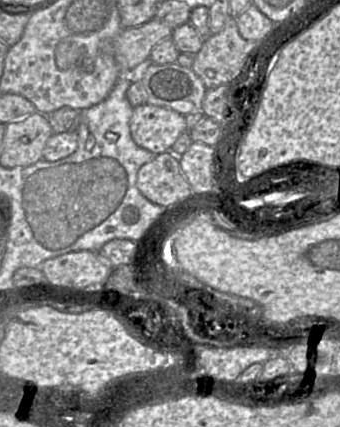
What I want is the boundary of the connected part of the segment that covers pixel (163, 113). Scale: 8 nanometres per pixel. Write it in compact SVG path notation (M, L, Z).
M145 103L133 108L130 133L141 148L162 154L187 131L185 115L172 109Z

